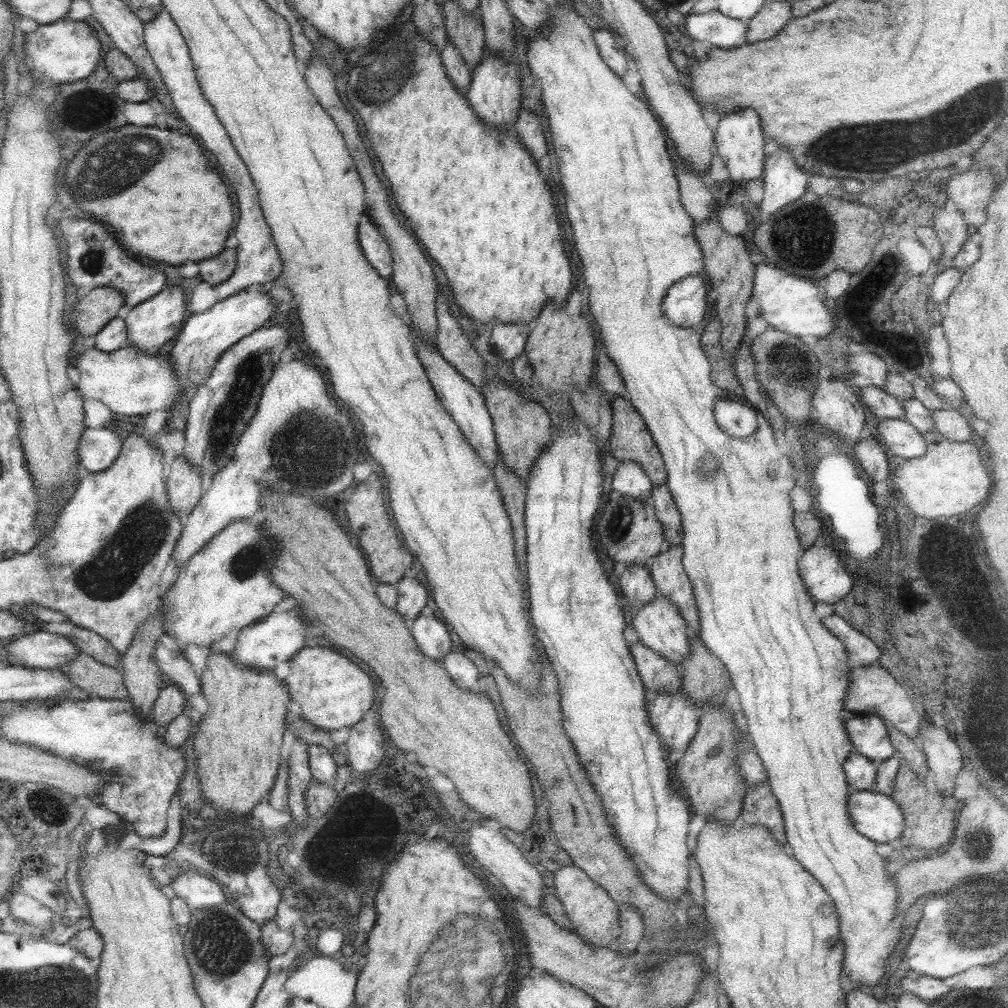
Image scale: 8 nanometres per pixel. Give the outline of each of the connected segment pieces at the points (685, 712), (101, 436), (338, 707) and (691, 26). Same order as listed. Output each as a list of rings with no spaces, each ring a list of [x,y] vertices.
[[[681,689],[674,694],[659,692],[646,702],[646,712],[662,741],[664,758],[673,750],[686,749],[697,730],[698,708]]]
[[[103,426],[96,429],[83,428],[75,448],[79,466],[88,473],[98,473],[106,469],[119,454],[122,439],[122,434],[115,434]]]
[[[304,646],[289,658],[289,663],[288,676],[282,682],[286,687],[290,700],[295,702],[302,711],[302,719],[315,726],[315,728],[330,731],[353,726],[361,720],[363,714],[368,712],[373,704],[376,704],[376,702],[373,702],[373,696],[377,692],[375,690],[377,681],[374,678],[369,678],[349,658],[339,656],[337,650]]]
[[[716,10],[689,14],[685,20],[685,30],[693,40],[703,40],[711,46],[727,50],[745,44],[747,27],[740,20],[723,16]]]

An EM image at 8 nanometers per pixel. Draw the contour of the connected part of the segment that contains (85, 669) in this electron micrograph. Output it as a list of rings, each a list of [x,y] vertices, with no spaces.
[[[78,653],[73,660],[59,666],[59,671],[65,673],[72,687],[85,692],[89,699],[128,699],[121,672],[90,656]]]

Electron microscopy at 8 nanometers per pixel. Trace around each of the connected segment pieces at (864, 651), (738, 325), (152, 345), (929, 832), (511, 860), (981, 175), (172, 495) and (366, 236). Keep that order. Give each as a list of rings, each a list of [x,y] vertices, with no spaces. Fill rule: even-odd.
[[[834,612],[820,619],[825,629],[845,645],[847,666],[850,669],[864,667],[878,660],[879,648],[872,640],[861,634],[858,628],[848,624],[845,619],[835,615]]]
[[[710,212],[708,220],[694,224],[694,238],[701,249],[703,270],[707,276],[707,287],[717,292],[715,298],[716,319],[721,323],[719,345],[727,360],[733,360],[733,351],[739,347],[743,331],[746,328],[746,310],[750,307],[749,297],[753,281],[753,258],[749,258],[749,248],[741,235],[726,234],[718,222],[718,212]]]
[[[164,286],[161,291],[149,299],[133,305],[124,318],[128,345],[144,353],[151,354],[173,339],[179,332],[185,313],[186,296],[183,288],[179,286]]]
[[[904,762],[898,766],[897,774],[893,780],[893,790],[889,794],[891,799],[898,804],[903,813],[904,828],[898,840],[911,849],[932,853],[951,840],[956,822],[953,811],[943,804],[943,797],[939,794],[929,794],[917,775]]]
[[[484,821],[474,823],[467,832],[469,833],[467,848],[469,848],[469,854],[477,860],[477,864],[481,864],[493,878],[497,878],[512,898],[519,900],[523,906],[541,910],[545,883],[533,865],[523,858],[517,846],[511,844],[503,834],[491,830]]]
[[[965,169],[949,177],[946,197],[955,204],[969,226],[985,221],[984,206],[995,188],[995,177],[987,169]]]
[[[180,454],[167,468],[165,495],[173,515],[177,515],[181,520],[191,512],[200,499],[201,478],[201,473],[195,467],[191,467],[189,461]]]
[[[361,222],[356,229],[357,243],[363,259],[377,272],[379,277],[387,279],[392,274],[389,246],[380,235],[366,222]]]

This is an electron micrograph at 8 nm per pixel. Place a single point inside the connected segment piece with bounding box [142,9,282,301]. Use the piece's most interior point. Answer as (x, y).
(257, 261)

